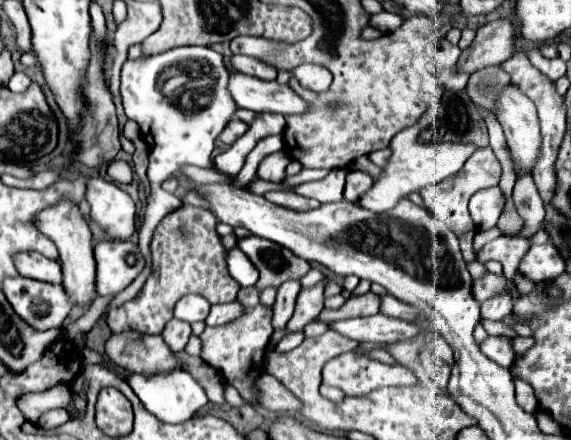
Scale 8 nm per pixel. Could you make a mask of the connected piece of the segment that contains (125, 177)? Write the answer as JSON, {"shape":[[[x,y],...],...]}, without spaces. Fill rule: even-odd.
{"shape":[[[115,160],[111,162],[109,166],[109,176],[119,182],[119,184],[129,184],[133,180],[133,170],[127,162],[121,162],[121,160]]]}

